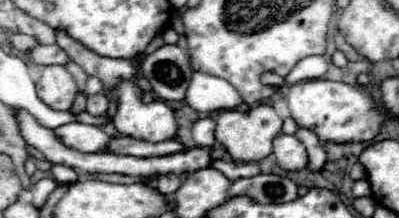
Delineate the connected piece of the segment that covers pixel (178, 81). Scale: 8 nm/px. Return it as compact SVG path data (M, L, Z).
M168 44L148 54L140 66L140 72L150 82L154 94L168 102L184 100L192 78L188 54L180 46Z

